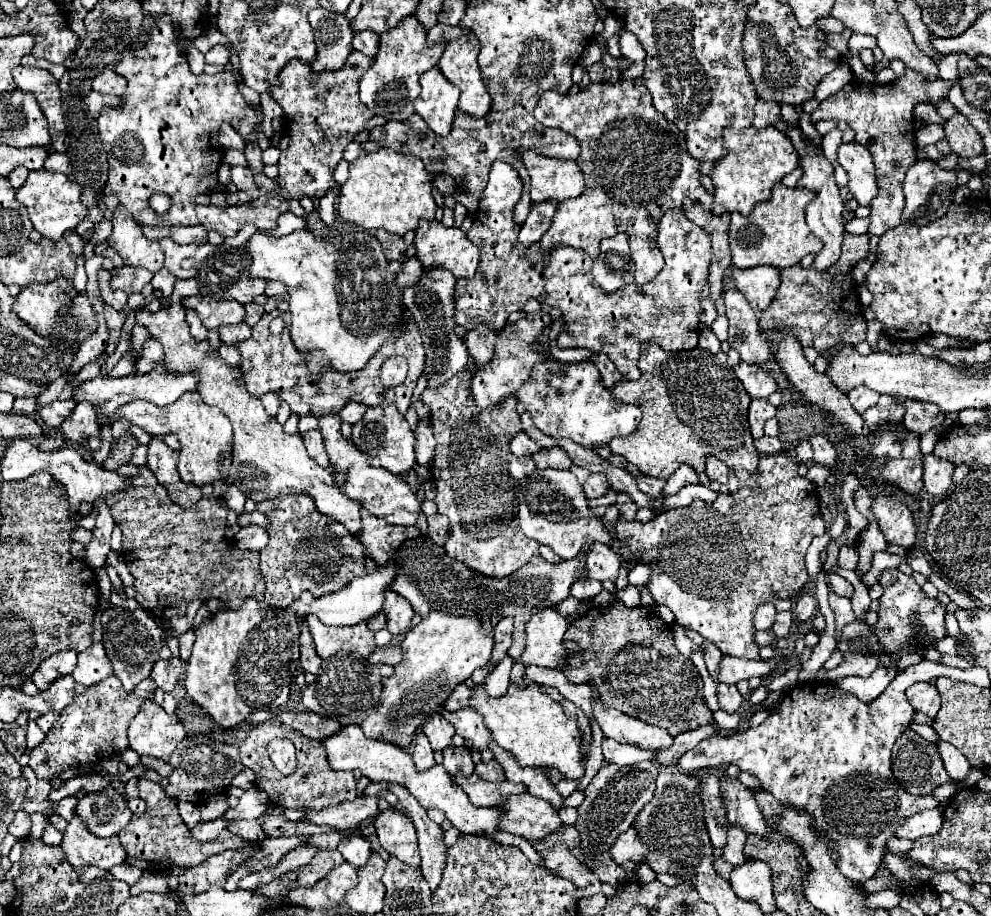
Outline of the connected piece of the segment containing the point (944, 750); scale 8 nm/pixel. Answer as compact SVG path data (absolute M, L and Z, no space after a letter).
M938 740L936 746L938 746L940 758L942 758L942 762L944 762L944 768L946 768L948 776L950 776L954 782L962 782L962 780L968 776L970 768L972 768L970 762L962 756L960 750L956 750L956 748L954 748L952 744L948 744L948 742Z

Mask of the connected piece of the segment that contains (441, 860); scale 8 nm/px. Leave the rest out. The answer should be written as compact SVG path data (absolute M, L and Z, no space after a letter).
M388 784L388 790L394 792L398 796L398 800L410 812L410 820L416 826L418 842L420 842L420 854L422 854L420 872L426 878L430 890L434 892L442 882L442 870L446 864L446 846L442 842L442 828L426 816L426 810L418 804L416 798L412 798L412 796L404 798L404 794L408 794L408 790L404 786Z

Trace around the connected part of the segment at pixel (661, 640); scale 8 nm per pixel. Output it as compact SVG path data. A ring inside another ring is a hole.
M614 600L606 608L592 606L588 612L584 612L578 620L570 624L570 628L566 630L566 638L576 640L584 648L582 656L568 658L568 664L564 664L562 670L566 678L576 684L592 682L598 694L602 696L602 702L606 702L606 706L614 706L620 712L640 718L646 724L664 728L672 736L694 730L712 720L712 710L706 706L702 692L704 682L696 666L676 650L670 624L666 624L654 608L628 608L618 600Z

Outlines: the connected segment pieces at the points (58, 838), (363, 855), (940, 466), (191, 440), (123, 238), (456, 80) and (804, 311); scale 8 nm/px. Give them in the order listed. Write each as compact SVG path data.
M48 822L46 828L44 828L44 834L42 834L42 840L44 840L48 846L58 846L58 842L62 842L62 832L58 832L58 830Z
M348 836L338 844L338 852L344 856L348 864L352 864L354 868L360 868L370 858L370 842L360 836Z
M930 454L924 456L924 490L940 496L944 494L950 484L952 484L952 474L954 474L954 464Z
M186 392L174 404L168 404L164 408L158 408L152 402L136 400L136 402L122 406L122 410L114 414L114 418L98 418L98 422L114 422L118 418L126 418L132 424L148 430L150 434L158 434L158 436L176 434L180 440L178 472L184 482L194 484L194 486L206 486L206 484L226 478L226 474L220 472L218 468L220 468L220 458L232 452L230 450L232 448L232 424L218 408L206 406L196 392Z
M124 206L114 210L112 228L108 244L118 252L126 266L142 266L150 272L158 272L164 266L160 242L150 242L142 234L142 228L126 214Z
M470 32L446 46L438 68L454 86L460 88L458 108L474 118L484 118L490 110L492 100L476 62L478 50L480 42Z
M844 234L842 254L838 262L826 270L802 268L800 264L780 270L780 288L772 304L760 314L762 332L788 332L792 334L802 348L810 346L824 354L830 348L842 348L846 344L856 346L866 340L866 320L858 302L858 286L852 278L852 270L860 260L866 260L870 254L870 236Z

